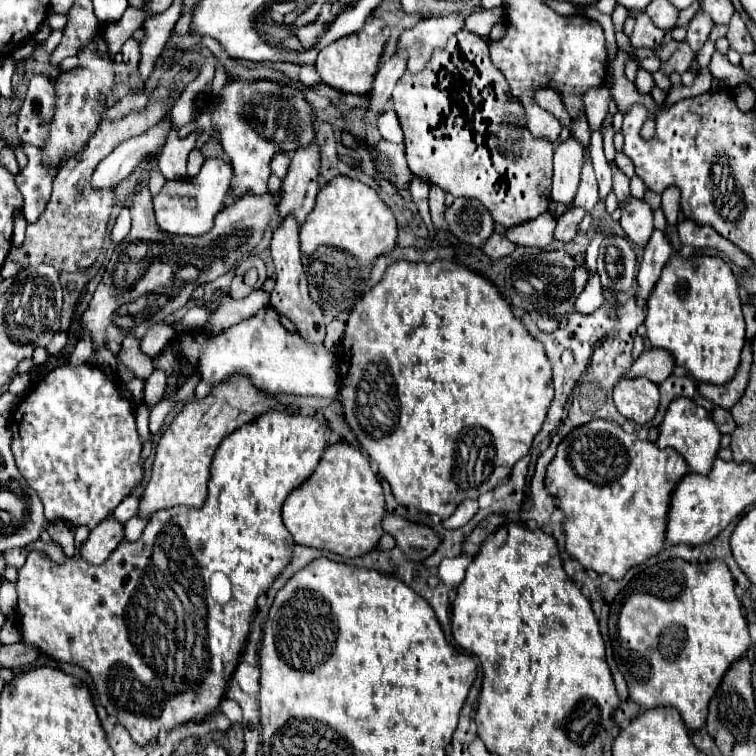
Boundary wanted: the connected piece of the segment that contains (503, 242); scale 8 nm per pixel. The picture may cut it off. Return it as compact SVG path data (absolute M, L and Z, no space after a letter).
M492 234L492 236L486 240L486 244L482 246L484 254L490 256L490 258L502 258L502 256L508 256L508 254L514 252L514 248L516 248L516 246L514 246L512 242L508 242L504 234Z

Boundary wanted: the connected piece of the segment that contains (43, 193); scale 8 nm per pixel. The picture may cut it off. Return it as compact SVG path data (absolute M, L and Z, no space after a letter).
M24 144L22 146L24 154L28 156L28 168L22 172L26 178L26 186L22 186L22 196L24 196L24 216L28 222L34 222L38 214L42 214L48 194L52 190L52 178L56 174L48 174L44 166L40 166L40 152L36 146Z

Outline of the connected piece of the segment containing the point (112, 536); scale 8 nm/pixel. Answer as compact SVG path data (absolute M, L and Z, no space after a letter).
M106 518L90 532L88 540L80 544L80 556L92 566L100 566L122 538L124 526L116 518Z

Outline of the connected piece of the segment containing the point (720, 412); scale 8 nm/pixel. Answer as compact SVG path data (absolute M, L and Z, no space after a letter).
M714 406L712 418L714 418L714 422L716 422L716 426L718 426L718 430L722 434L730 434L734 430L734 418L732 418L732 414L728 410L724 410L720 406Z

